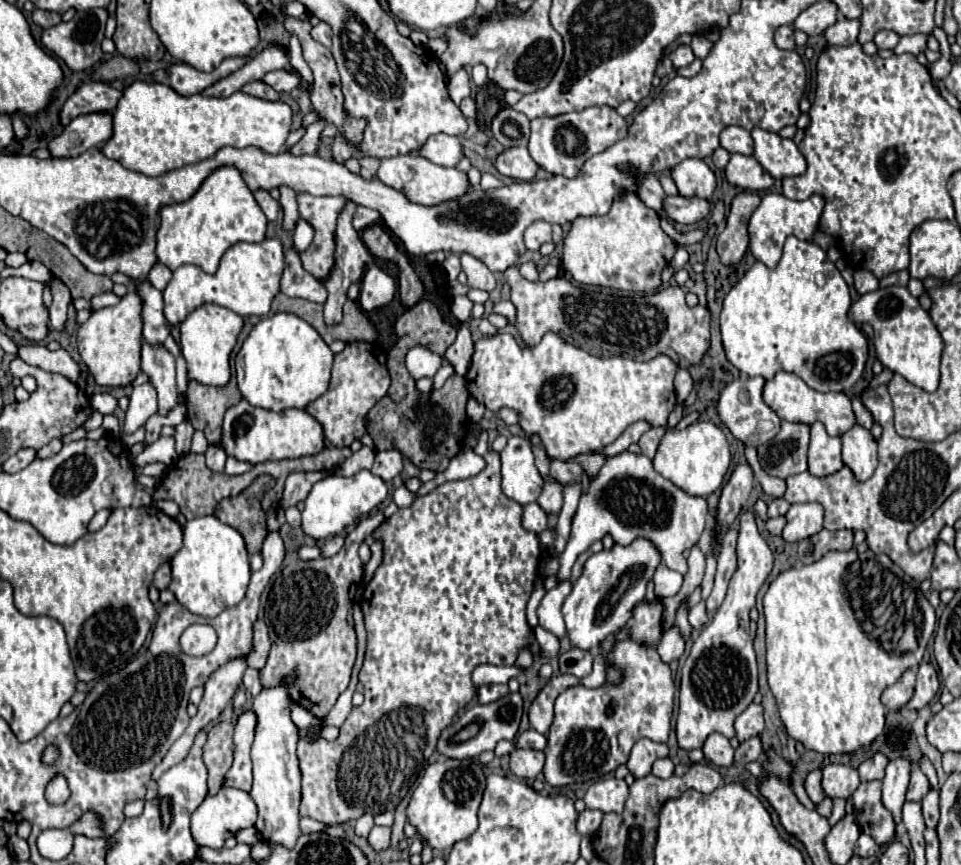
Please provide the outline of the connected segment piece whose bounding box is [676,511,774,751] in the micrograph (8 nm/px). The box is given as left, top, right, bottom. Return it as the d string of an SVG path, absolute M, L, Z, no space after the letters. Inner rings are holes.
M750 511L740 515L740 537L738 537L738 569L730 579L730 587L724 603L702 629L694 641L690 655L682 667L680 681L680 709L676 719L678 745L686 751L700 749L704 739L718 731L728 739L734 737L734 719L748 707L758 691L758 669L752 637L748 635L748 611L756 605L756 593L764 585L772 571L772 551L760 537L754 515Z

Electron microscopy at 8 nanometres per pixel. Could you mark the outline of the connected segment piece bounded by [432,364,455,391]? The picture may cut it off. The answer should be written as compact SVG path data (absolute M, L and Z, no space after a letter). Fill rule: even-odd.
M452 365L442 366L433 377L433 388L432 391L440 389L448 377L455 373Z

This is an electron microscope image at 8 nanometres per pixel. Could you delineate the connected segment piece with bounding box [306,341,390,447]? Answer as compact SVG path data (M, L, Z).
M348 343L344 351L334 355L332 379L328 391L312 401L306 411L316 417L324 429L326 443L330 447L350 447L366 431L366 413L386 395L390 387L390 375L386 369L386 355L372 343Z

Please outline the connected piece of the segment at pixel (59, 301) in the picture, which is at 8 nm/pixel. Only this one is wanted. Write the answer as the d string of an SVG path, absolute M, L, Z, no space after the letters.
M60 279L50 281L50 291L52 291L52 297L54 297L54 303L50 307L50 325L54 329L62 331L64 321L66 321L66 311L68 311L72 297L70 297L68 287L64 283L60 283Z

